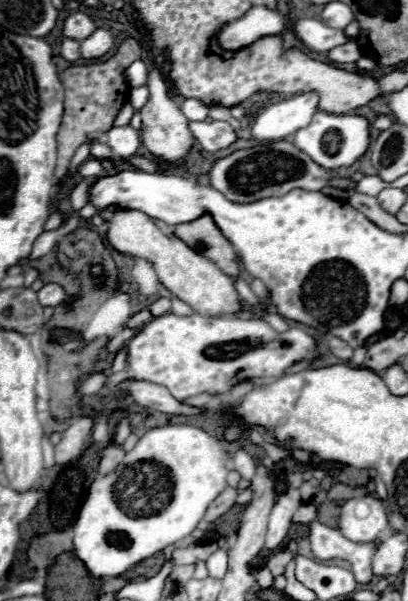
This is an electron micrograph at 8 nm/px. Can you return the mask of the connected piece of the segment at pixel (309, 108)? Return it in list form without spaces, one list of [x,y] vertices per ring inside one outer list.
[[[317,92],[295,94],[277,104],[265,106],[251,124],[253,136],[259,140],[283,140],[311,122],[319,104]]]

